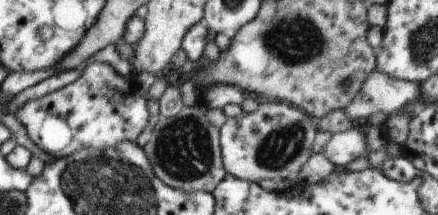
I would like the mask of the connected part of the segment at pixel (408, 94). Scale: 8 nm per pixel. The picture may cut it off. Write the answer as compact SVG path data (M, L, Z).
M375 69L372 70L370 74L368 74L368 78L364 80L364 84L360 86L360 92L358 92L358 94L352 98L352 102L346 106L345 110L348 112L348 118L352 118L352 121L354 122L356 122L356 120L362 121L362 118L370 118L371 116L374 116L374 114L386 114L386 116L389 117L392 113L395 113L400 108L406 106L406 104L412 104L412 102L416 102L417 105L422 105L421 103L418 103L420 98L422 98L420 84L394 79L389 77L388 74L384 74L384 72L380 72L380 70Z

